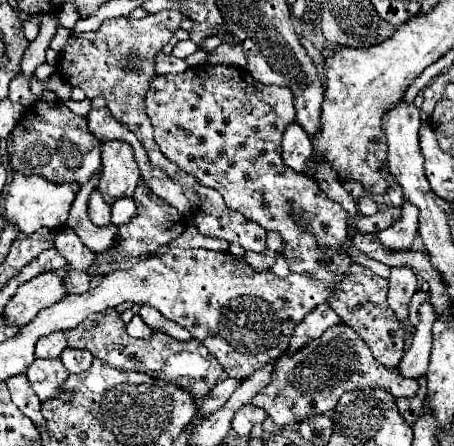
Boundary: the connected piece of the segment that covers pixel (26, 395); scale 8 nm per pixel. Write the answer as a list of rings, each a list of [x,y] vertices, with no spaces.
[[[14,375],[14,379],[6,381],[10,393],[12,393],[12,401],[14,405],[34,421],[36,427],[42,427],[42,423],[46,423],[46,419],[42,419],[42,411],[40,411],[40,401],[36,397],[36,393],[32,391],[28,377],[26,375]]]

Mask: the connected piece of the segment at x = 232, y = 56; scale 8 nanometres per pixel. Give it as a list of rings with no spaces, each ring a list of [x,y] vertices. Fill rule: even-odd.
[[[222,43],[214,51],[210,51],[208,63],[212,63],[212,65],[224,63],[224,65],[230,65],[230,67],[242,67],[244,69],[246,67],[246,57],[244,57],[244,51],[242,51],[240,43],[238,43],[238,47],[230,47],[230,45]]]

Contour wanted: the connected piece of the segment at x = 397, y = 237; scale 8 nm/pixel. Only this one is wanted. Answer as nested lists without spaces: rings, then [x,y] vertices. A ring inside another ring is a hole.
[[[404,203],[400,207],[400,217],[392,223],[392,227],[378,233],[378,239],[388,249],[410,249],[412,241],[418,233],[418,207],[414,203]]]

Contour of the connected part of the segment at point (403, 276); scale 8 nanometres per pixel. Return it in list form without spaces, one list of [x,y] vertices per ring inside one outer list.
[[[392,267],[388,303],[396,311],[400,321],[408,317],[408,305],[416,291],[418,291],[418,277],[414,275],[414,271],[408,267]]]

